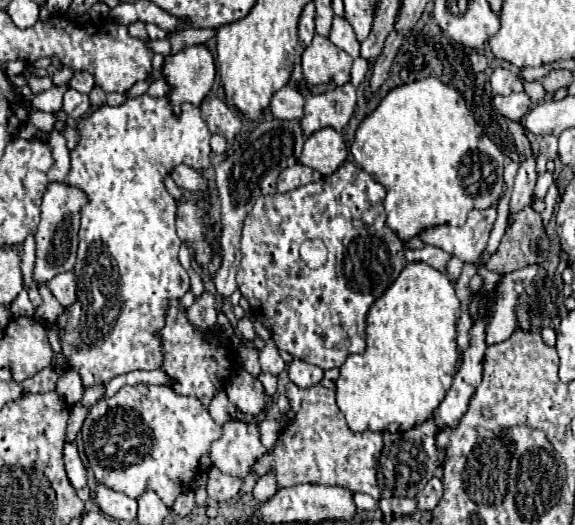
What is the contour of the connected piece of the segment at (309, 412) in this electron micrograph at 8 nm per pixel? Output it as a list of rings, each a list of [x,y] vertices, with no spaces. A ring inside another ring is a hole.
[[[288,383],[286,397],[294,411],[294,419],[278,435],[274,449],[266,451],[252,465],[250,473],[260,477],[266,473],[274,473],[278,487],[292,487],[298,483],[314,483],[328,487],[338,485],[350,489],[352,493],[366,493],[372,497],[378,491],[378,487],[374,485],[374,475],[380,473],[394,475],[392,493],[396,495],[404,491],[402,495],[406,497],[416,497],[416,493],[420,493],[424,485],[434,477],[434,471],[438,467],[434,417],[404,433],[354,433],[346,425],[344,415],[336,405],[334,389],[326,389],[322,385],[300,389],[294,383]]]

